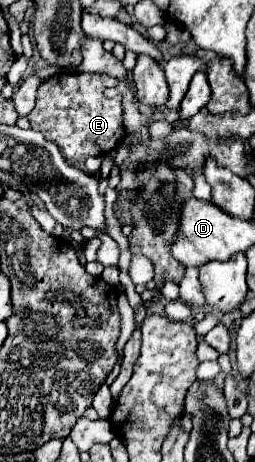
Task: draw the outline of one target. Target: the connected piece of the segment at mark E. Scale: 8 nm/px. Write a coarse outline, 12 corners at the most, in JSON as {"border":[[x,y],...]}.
{"border":[[56,74],[28,120],[66,162],[126,136],[120,80]]}

